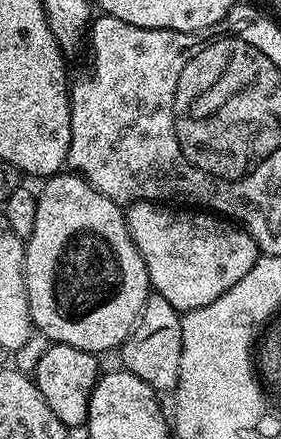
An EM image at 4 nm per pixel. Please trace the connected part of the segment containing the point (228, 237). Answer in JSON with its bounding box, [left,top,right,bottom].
[124,202,260,312]

